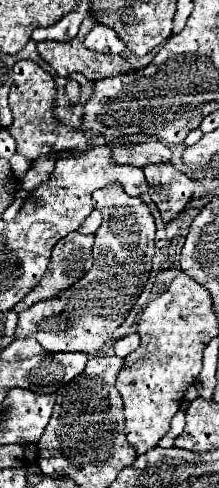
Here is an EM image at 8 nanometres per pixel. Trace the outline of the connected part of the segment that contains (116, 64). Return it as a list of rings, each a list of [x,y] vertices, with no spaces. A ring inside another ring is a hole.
[[[86,17],[82,21],[82,27],[80,27],[76,39],[72,39],[72,43],[44,41],[44,43],[40,43],[36,47],[36,51],[56,71],[56,75],[60,75],[60,77],[68,77],[72,73],[82,73],[90,81],[96,81],[96,79],[106,79],[106,77],[114,77],[114,75],[132,75],[134,67],[122,55],[104,55],[104,53],[96,53],[96,51],[90,51],[90,49],[84,47],[84,37],[94,25],[96,25],[96,21],[92,17]]]

